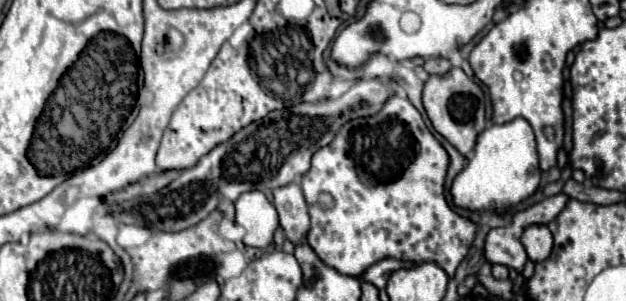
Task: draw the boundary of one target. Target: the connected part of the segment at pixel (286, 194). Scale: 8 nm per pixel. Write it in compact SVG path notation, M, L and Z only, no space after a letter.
M296 182L274 188L274 206L280 216L280 226L284 234L294 244L304 244L304 234L308 234L308 208L304 194Z

